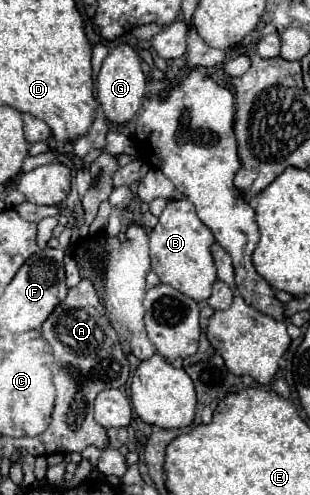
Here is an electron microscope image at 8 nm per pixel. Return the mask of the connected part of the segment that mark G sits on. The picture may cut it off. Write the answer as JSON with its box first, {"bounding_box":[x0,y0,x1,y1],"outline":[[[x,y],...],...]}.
{"bounding_box":[96,43,146,123],"outline":[[[118,43],[104,59],[102,69],[98,73],[96,99],[100,101],[106,117],[112,123],[128,123],[140,109],[144,93],[146,93],[146,75],[142,73],[138,53],[128,43]]]}

